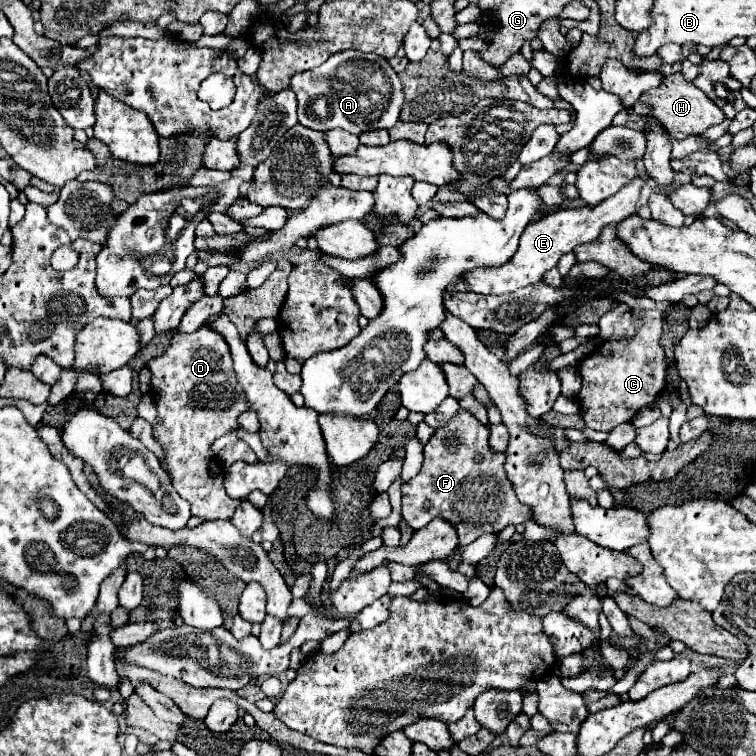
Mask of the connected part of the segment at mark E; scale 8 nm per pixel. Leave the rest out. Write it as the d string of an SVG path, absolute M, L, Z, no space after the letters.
M636 177L632 183L628 183L624 189L620 189L614 197L608 197L606 201L602 201L596 207L582 207L582 209L560 209L552 215L544 215L540 221L530 223L526 227L526 231L522 233L520 239L520 247L514 253L514 257L496 269L474 269L466 275L466 283L470 285L472 291L480 293L480 295L502 295L502 293L512 293L520 287L538 283L544 273L552 267L558 265L560 257L564 253L570 253L576 245L582 243L590 243L594 241L602 229L610 223L620 223L622 219L626 219L634 209L636 209L636 201L640 195L640 189L646 185L644 179Z

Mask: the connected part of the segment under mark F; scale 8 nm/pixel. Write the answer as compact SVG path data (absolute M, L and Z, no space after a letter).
M460 409L444 427L436 429L430 441L424 445L424 463L416 477L406 481L402 485L402 517L404 521L418 531L426 523L430 523L434 517L444 517L458 529L460 545L468 545L476 541L484 533L496 533L502 531L506 525L520 525L526 519L532 517L532 511L528 505L522 505L516 499L516 493L506 479L504 473L504 453L496 453L488 445L488 427L482 425L470 411Z

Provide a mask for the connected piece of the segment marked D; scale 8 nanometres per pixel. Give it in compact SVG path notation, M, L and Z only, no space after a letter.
M202 325L194 333L176 331L166 353L150 361L148 367L152 371L152 391L160 417L154 437L166 451L174 489L192 505L192 515L202 515L206 521L230 519L240 501L226 495L222 485L224 475L210 455L210 443L237 429L238 438L254 450L259 462L267 463L269 458L259 434L246 432L238 423L238 415L248 409L248 399L236 381L228 343L220 333L208 329L208 325Z

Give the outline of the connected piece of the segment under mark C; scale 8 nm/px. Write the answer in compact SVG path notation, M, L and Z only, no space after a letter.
M636 311L640 315L640 329L634 339L630 341L604 341L590 357L582 359L578 373L582 377L582 389L578 395L578 403L582 409L582 419L586 427L600 429L600 431L612 431L616 425L630 421L640 407L656 403L658 395L666 389L666 355L660 345L662 337L662 325L664 325L664 313L660 311Z

